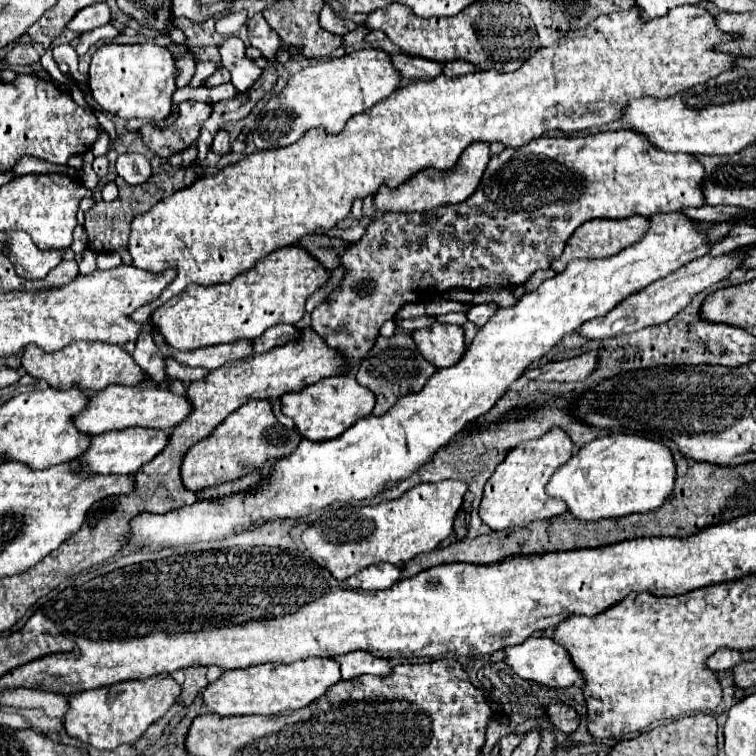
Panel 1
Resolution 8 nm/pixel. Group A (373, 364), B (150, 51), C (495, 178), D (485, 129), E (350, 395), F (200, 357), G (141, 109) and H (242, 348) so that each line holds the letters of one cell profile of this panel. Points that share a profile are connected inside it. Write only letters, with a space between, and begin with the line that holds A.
A
B G
C
D
E
F H

